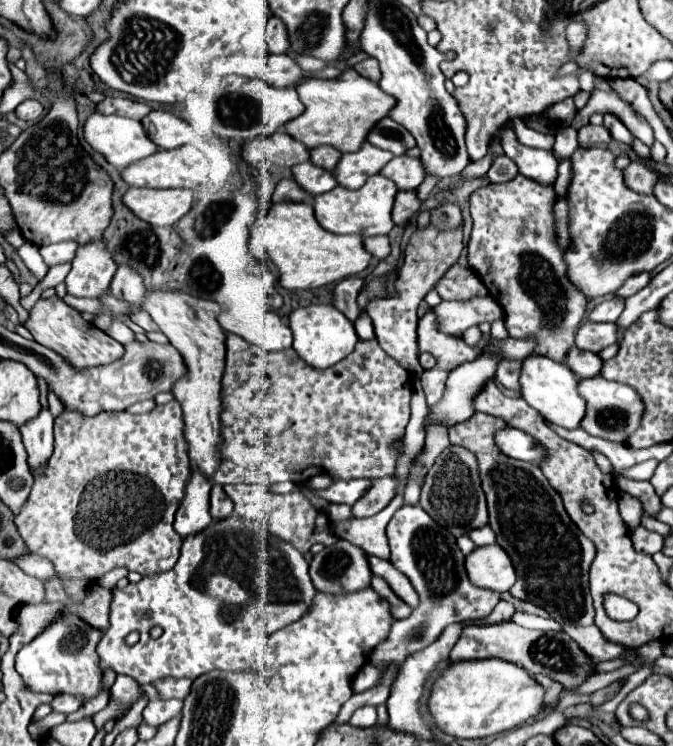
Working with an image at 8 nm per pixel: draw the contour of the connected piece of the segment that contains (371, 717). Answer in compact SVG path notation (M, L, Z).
M362 706L358 712L354 712L350 724L360 728L372 728L376 724L376 706Z

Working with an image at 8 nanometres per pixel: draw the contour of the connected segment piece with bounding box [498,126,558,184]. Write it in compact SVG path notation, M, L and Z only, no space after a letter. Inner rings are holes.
M502 126L498 130L500 144L504 148L504 154L514 160L518 166L520 174L542 182L542 184L554 184L556 182L556 158L550 150L540 150L540 148L530 148L518 142L516 132L512 126Z

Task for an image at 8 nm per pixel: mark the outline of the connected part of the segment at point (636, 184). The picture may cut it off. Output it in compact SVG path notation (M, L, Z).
M630 162L624 168L624 182L628 188L632 188L634 192L642 192L642 194L652 194L652 186L656 180L656 172L640 162Z

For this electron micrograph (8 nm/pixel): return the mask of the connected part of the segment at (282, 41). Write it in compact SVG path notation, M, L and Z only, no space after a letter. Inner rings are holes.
M276 16L266 26L266 42L268 42L272 54L282 54L282 52L286 52L290 48L288 30L286 30L284 22L280 18L276 18Z

